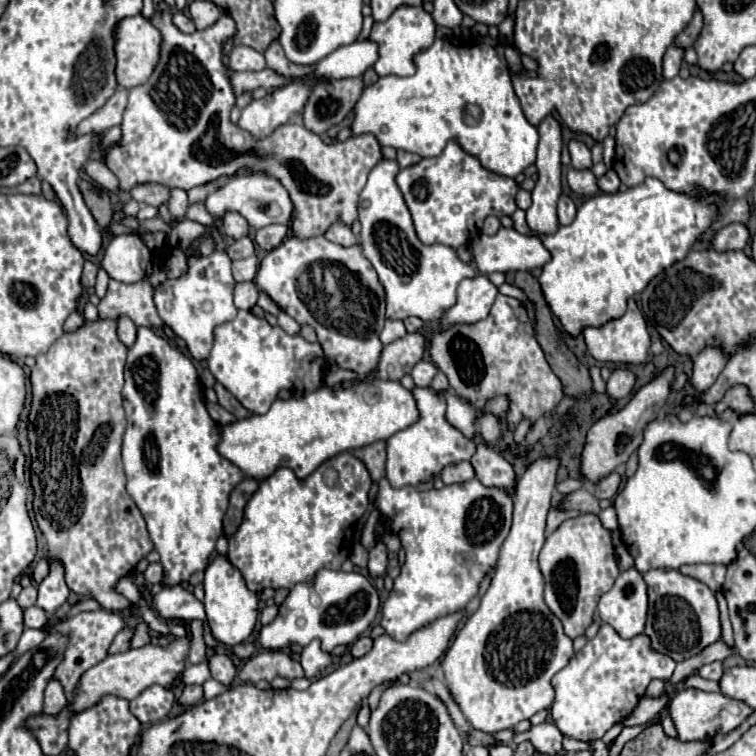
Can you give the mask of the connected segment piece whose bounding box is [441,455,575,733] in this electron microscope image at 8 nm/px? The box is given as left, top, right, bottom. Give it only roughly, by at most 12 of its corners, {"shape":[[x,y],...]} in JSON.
{"shape":[[559,457],[519,477],[491,587],[441,661],[475,729],[553,703],[575,655],[537,561]]}

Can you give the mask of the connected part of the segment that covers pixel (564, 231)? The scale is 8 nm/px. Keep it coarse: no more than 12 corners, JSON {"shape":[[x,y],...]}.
{"shape":[[649,177],[539,235],[539,285],[577,337],[685,259],[717,217]]}

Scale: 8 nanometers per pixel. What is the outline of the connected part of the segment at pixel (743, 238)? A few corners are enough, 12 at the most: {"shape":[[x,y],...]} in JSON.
{"shape":[[731,223],[715,233],[711,249],[737,251],[747,245],[747,227]]}

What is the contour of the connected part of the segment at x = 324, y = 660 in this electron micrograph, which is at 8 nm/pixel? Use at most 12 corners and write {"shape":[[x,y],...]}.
{"shape":[[317,641],[301,653],[307,679],[317,677],[331,655],[323,653]]}

